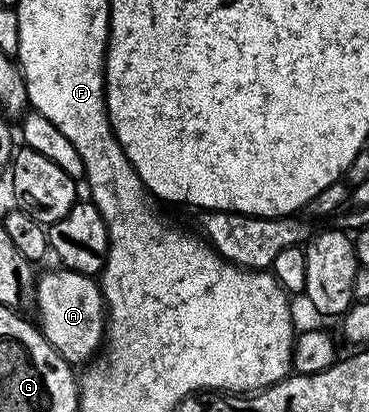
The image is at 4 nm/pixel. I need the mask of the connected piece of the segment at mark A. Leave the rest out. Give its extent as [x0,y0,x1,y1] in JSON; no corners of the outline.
[33,269,106,365]

